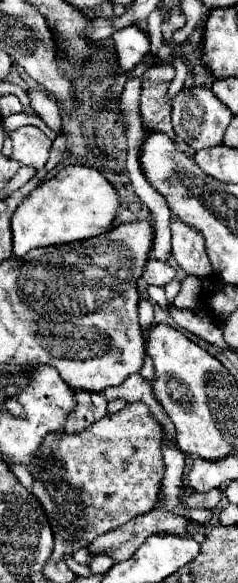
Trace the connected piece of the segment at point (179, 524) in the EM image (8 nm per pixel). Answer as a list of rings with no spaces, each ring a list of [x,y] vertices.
[[[163,490],[157,494],[157,504],[153,510],[97,538],[97,542],[89,546],[91,554],[107,552],[109,556],[115,558],[115,562],[121,562],[131,558],[135,550],[153,534],[177,534],[177,536],[187,534],[191,520],[185,518],[183,514],[165,510],[165,502],[161,500],[163,500]]]

